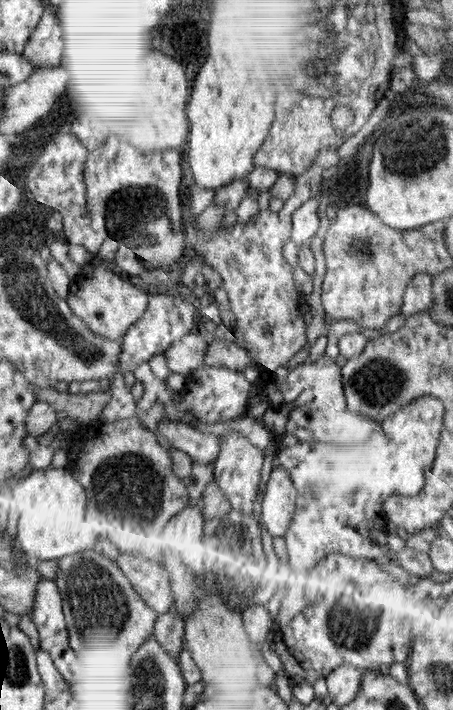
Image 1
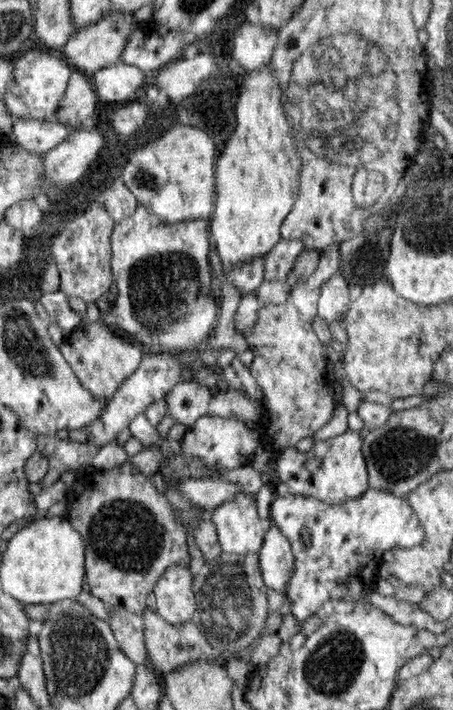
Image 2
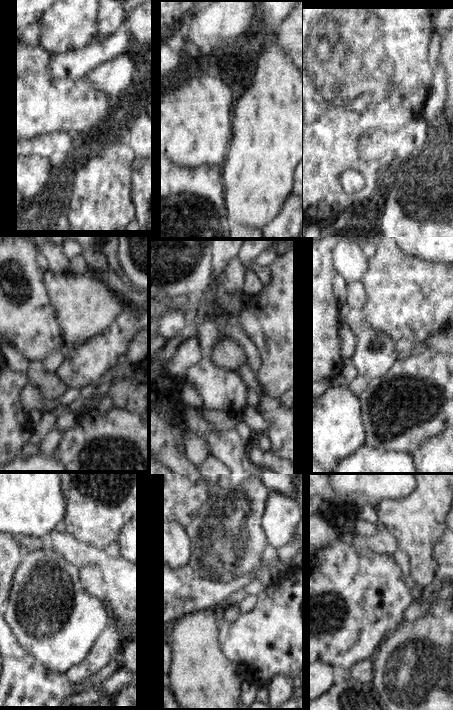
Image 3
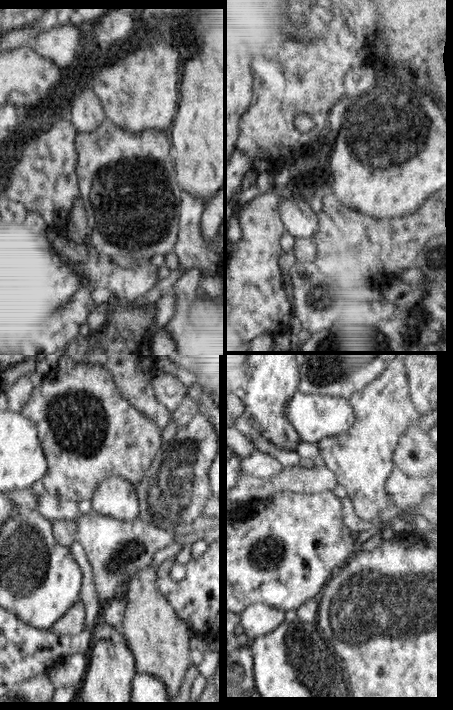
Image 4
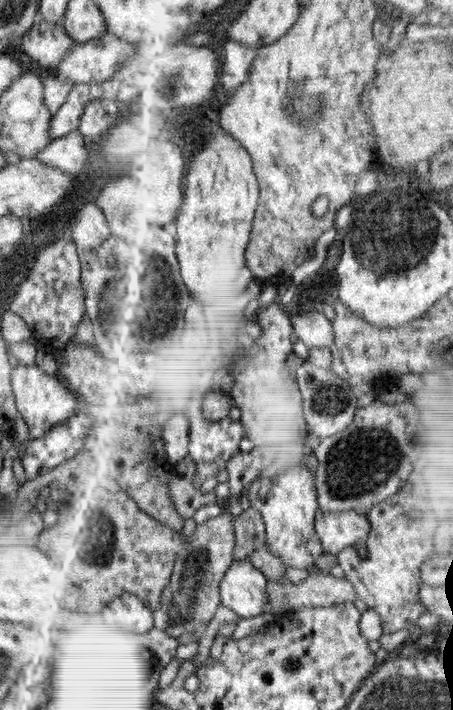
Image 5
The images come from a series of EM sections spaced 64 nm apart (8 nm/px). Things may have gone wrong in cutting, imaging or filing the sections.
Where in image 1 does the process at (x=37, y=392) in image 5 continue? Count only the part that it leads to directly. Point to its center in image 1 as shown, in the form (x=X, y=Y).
(x=107, y=302)

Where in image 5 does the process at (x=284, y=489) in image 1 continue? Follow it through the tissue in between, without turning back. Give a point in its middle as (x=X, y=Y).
(x=244, y=590)

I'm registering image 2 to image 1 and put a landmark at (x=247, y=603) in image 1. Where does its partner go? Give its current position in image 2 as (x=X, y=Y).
(x=227, y=649)

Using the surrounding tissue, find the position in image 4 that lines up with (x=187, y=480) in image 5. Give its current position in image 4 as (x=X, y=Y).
(x=175, y=371)

